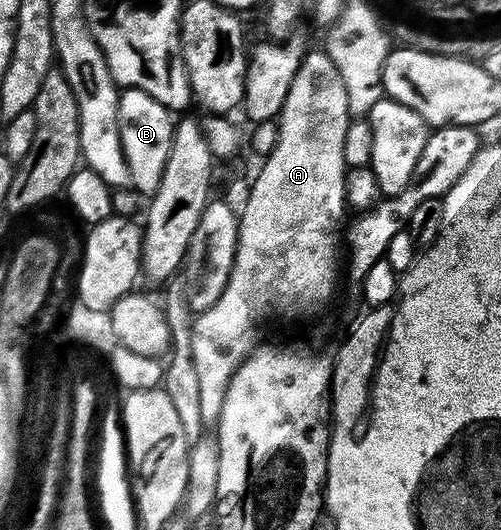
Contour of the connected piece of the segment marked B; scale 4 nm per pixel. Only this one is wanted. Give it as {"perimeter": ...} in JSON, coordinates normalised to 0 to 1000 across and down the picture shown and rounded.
{"perimeter":[[[250,168],[234,192],[234,228],[242,236],[242,275],[265,332],[265,349],[275,364],[303,368],[321,342],[341,285],[347,215],[301,179],[275,168]]]}

